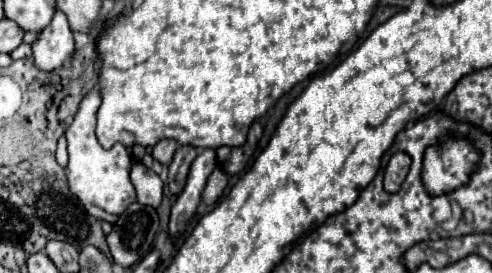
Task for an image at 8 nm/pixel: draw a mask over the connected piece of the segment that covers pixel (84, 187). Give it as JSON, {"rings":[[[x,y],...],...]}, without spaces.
{"rings":[[[92,88],[82,100],[74,114],[72,124],[66,130],[68,140],[68,186],[70,192],[78,196],[78,200],[84,204],[88,214],[106,220],[114,224],[118,216],[136,202],[136,192],[130,182],[130,168],[132,168],[132,154],[122,144],[114,144],[110,150],[104,150],[94,134],[94,122],[96,122],[96,110],[102,104],[102,96],[98,88]]]}

